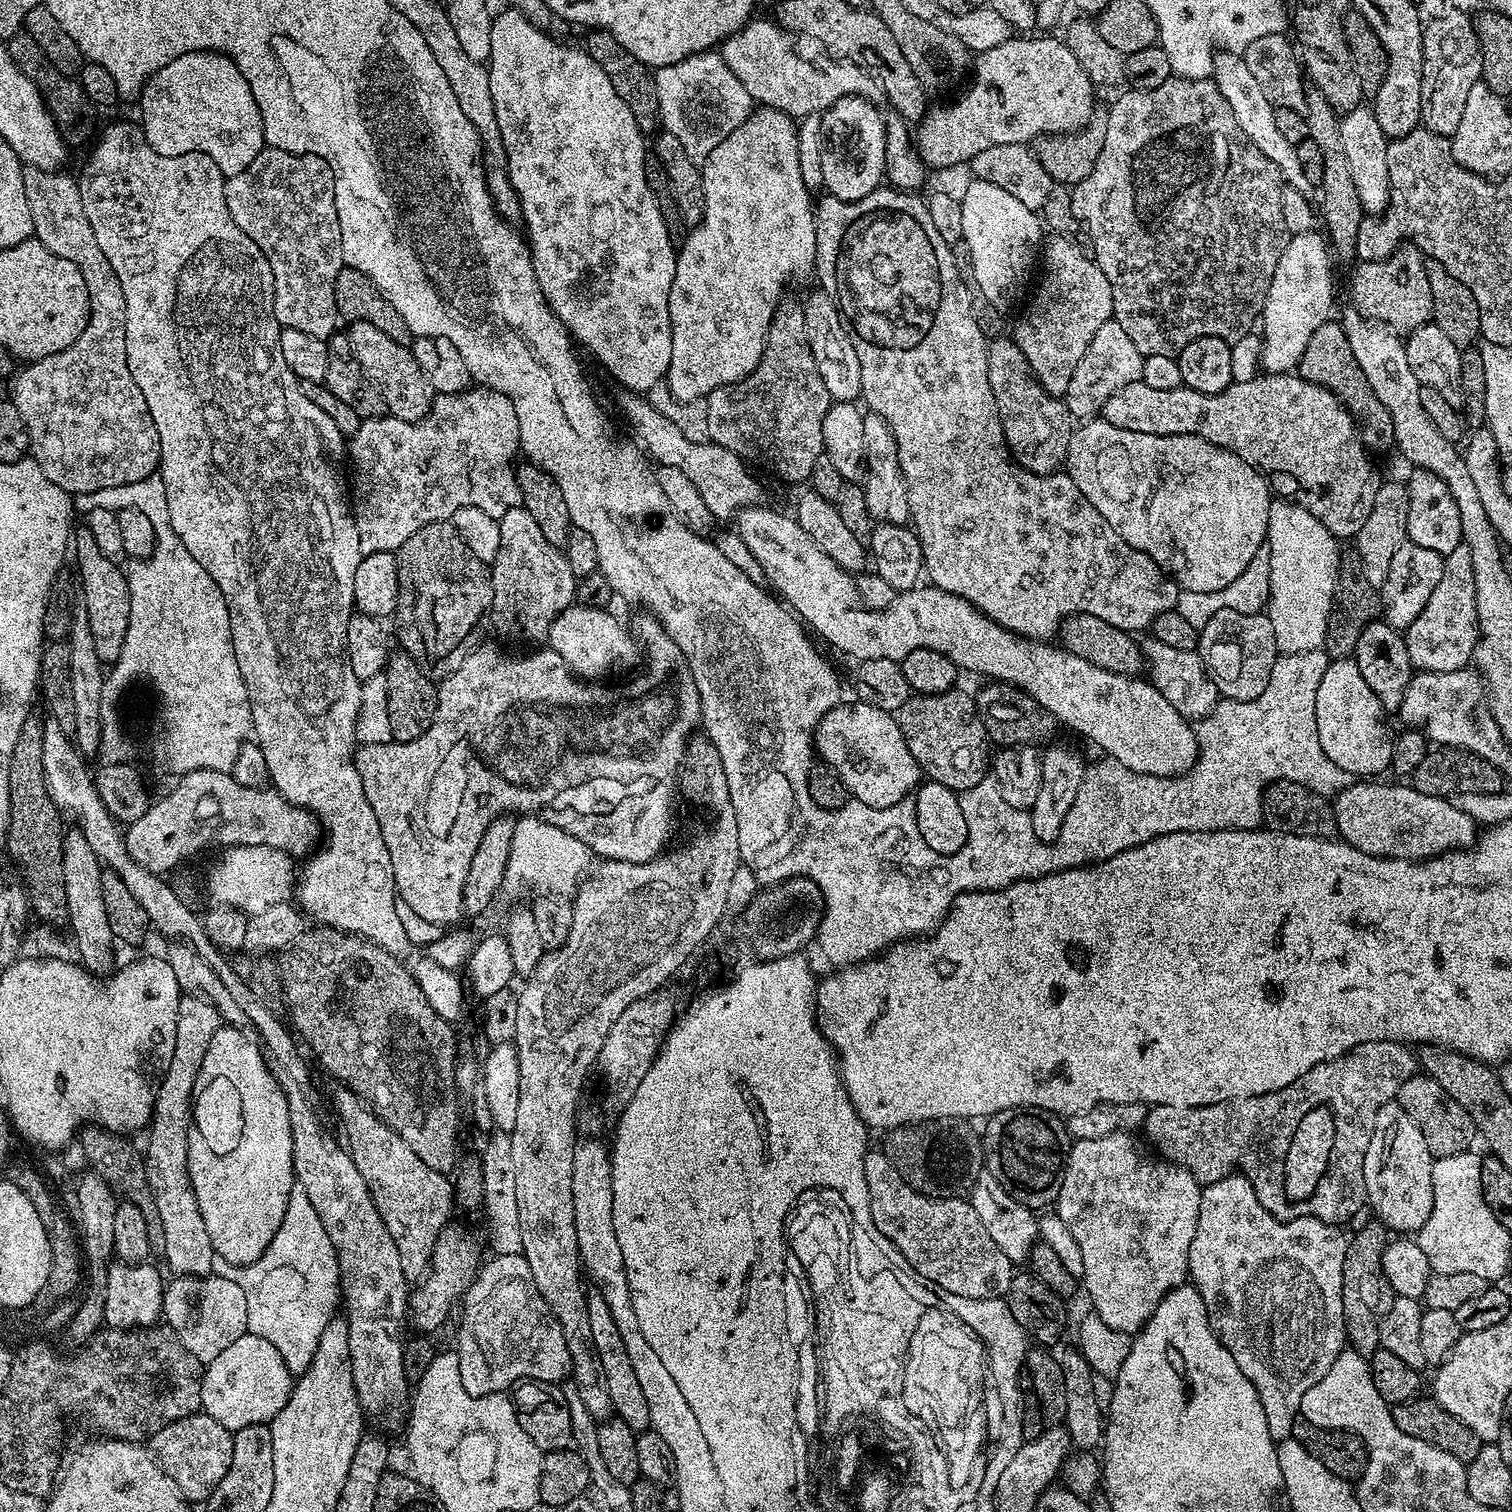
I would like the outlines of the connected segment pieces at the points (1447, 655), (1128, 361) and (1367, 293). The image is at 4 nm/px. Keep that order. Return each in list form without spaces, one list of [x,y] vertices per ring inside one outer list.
[[[1461,543],[1450,554],[1444,557],[1442,578],[1430,594],[1430,602],[1426,602],[1426,610],[1410,622],[1410,626],[1403,629],[1406,642],[1406,654],[1410,654],[1413,669],[1421,672],[1449,672],[1459,668],[1469,667],[1476,654],[1476,643],[1480,640],[1480,627],[1478,626],[1478,610],[1476,609],[1476,595],[1474,594],[1474,566],[1470,562],[1470,550]]]
[[[1113,318],[1102,322],[1102,327],[1098,334],[1094,334],[1090,346],[1086,346],[1086,354],[1082,354],[1082,362],[1078,362],[1070,378],[1070,386],[1062,397],[1068,405],[1069,414],[1080,422],[1095,417],[1115,392],[1140,379],[1144,358],[1138,346],[1130,342],[1126,330],[1122,330],[1118,321]]]
[[[1401,246],[1385,260],[1366,260],[1357,263],[1352,272],[1351,307],[1364,316],[1385,324],[1400,334],[1421,328],[1432,320],[1432,295],[1430,282],[1424,269],[1425,257],[1415,246]]]

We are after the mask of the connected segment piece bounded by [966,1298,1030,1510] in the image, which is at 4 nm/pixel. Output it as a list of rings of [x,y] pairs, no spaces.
[[[970,1298],[966,1301],[966,1321],[970,1331],[979,1336],[984,1345],[986,1353],[986,1372],[992,1376],[992,1389],[987,1389],[983,1397],[983,1412],[987,1420],[987,1439],[990,1441],[990,1450],[987,1453],[988,1465],[984,1468],[984,1478],[979,1481],[978,1486],[984,1489],[985,1510],[993,1507],[995,1498],[995,1487],[998,1486],[998,1478],[1013,1460],[1014,1454],[1024,1444],[1022,1438],[1022,1410],[1020,1401],[1022,1399],[1022,1387],[1020,1380],[1022,1369],[1025,1367],[1030,1347],[1030,1337],[1027,1332],[1018,1326],[1014,1314],[1010,1314],[1010,1306],[1004,1298]]]

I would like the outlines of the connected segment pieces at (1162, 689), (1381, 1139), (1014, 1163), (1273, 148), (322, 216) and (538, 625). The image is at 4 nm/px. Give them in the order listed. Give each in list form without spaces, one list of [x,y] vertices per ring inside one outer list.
[[[1148,638],[1142,644],[1142,660],[1146,665],[1146,672],[1148,668],[1147,679],[1185,720],[1199,722],[1215,710],[1221,695],[1209,678],[1208,669],[1204,667],[1199,651],[1174,650],[1174,646],[1166,646],[1166,642]]]
[[[1398,1103],[1384,1104],[1382,1110],[1374,1118],[1374,1134],[1366,1150],[1365,1184],[1367,1207],[1376,1211],[1376,1216],[1396,1234],[1416,1234],[1422,1226],[1426,1226],[1426,1218],[1430,1218],[1430,1210],[1434,1210],[1434,1182],[1432,1181],[1433,1154],[1430,1146],[1426,1146],[1426,1138],[1422,1138],[1422,1130],[1402,1110]]]
[[[1011,1108],[987,1117],[985,1124],[988,1125],[982,1128],[982,1143],[987,1171],[992,1172],[1002,1187],[1027,1208],[1044,1210],[1055,1205],[1062,1186],[1064,1167],[1068,1164],[1070,1137],[1067,1123],[1055,1112],[1047,1112],[1041,1108]]]
[[[1217,51],[1210,64],[1210,72],[1222,96],[1226,98],[1226,102],[1230,102],[1230,110],[1234,110],[1236,124],[1246,133],[1249,142],[1258,146],[1258,150],[1262,150],[1262,154],[1266,154],[1266,158],[1270,158],[1270,162],[1278,166],[1281,176],[1291,187],[1305,194],[1311,193],[1314,186],[1306,182],[1306,174],[1302,174],[1302,165],[1298,162],[1296,145],[1286,142],[1286,137],[1277,130],[1272,113],[1274,105],[1266,98],[1262,86],[1258,86],[1258,78],[1250,74],[1250,66],[1246,66],[1243,55]]]
[[[265,146],[242,174],[225,179],[224,193],[230,218],[238,222],[238,230],[254,241],[258,250],[266,254],[266,262],[270,262],[274,274],[274,314],[280,327],[302,330],[302,334],[321,338],[331,336],[338,328],[334,282],[346,265],[336,209],[336,179],[332,177],[330,166],[317,156],[295,156],[286,150]]]
[[[517,506],[499,517],[502,542],[498,558],[491,564],[492,610],[490,624],[508,640],[525,640],[528,644],[547,641],[548,631],[562,610],[572,607],[578,577],[570,570],[561,549],[550,546],[530,510]]]

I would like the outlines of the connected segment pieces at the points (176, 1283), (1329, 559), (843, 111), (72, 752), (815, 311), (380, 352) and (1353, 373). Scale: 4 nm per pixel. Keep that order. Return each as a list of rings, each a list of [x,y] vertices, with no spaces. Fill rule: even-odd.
[[[209,1274],[206,1276],[176,1276],[175,1278],[169,1279],[167,1281],[166,1287],[164,1289],[164,1314],[163,1319],[165,1321],[168,1320],[167,1327],[170,1329],[172,1327],[172,1332],[174,1335],[177,1336],[175,1339],[178,1341],[179,1347],[185,1348],[186,1351],[188,1351],[190,1354],[194,1354],[194,1358],[198,1358],[200,1360],[201,1365],[207,1366],[211,1360],[214,1358],[218,1358],[218,1354],[222,1354],[222,1350],[226,1350],[226,1346],[230,1346],[230,1342],[238,1342],[238,1338],[242,1338],[247,1332],[248,1332],[248,1315],[246,1314],[246,1294],[242,1294],[242,1286],[238,1286],[238,1282],[230,1282],[230,1278],[226,1278],[225,1276],[219,1275],[219,1274]]]
[[[1283,498],[1273,499],[1270,506],[1270,518],[1268,519],[1268,539],[1270,546],[1270,590],[1269,600],[1266,607],[1266,615],[1270,618],[1270,626],[1274,626],[1274,638],[1276,639],[1276,647],[1281,653],[1289,652],[1305,652],[1306,650],[1314,650],[1315,648],[1323,648],[1324,639],[1326,638],[1326,626],[1330,618],[1330,610],[1332,609],[1332,595],[1336,589],[1336,575],[1340,569],[1340,553],[1342,551],[1337,537],[1330,534],[1330,530],[1326,530],[1326,526],[1322,526],[1322,522],[1318,522],[1318,518],[1314,518],[1314,514],[1310,514],[1310,510],[1306,510],[1300,504],[1293,504],[1292,501]]]
[[[844,96],[820,116],[824,131],[822,178],[824,188],[839,200],[861,200],[881,187],[886,176],[886,116],[866,96]]]
[[[50,726],[44,731],[42,742],[42,766],[46,778],[46,790],[61,815],[80,822],[82,832],[94,851],[101,867],[115,871],[119,866],[128,864],[129,852],[125,848],[123,829],[106,810],[105,804],[96,789],[93,773],[88,773],[84,765],[85,757],[79,747],[58,727]],[[70,817],[70,818],[69,818]]]
[[[817,290],[809,294],[808,301],[803,301],[802,307],[806,338],[810,342],[814,362],[818,362],[818,374],[822,374],[822,382],[826,382],[826,390],[833,401],[859,401],[862,390],[862,362],[858,362],[854,342],[850,342],[850,334],[844,326],[844,319],[840,317],[840,310],[835,300],[827,292]]]
[[[361,320],[351,321],[346,331],[350,338],[350,350],[354,358],[360,364],[360,369],[365,376],[375,384],[382,394],[385,409],[399,420],[405,420],[415,424],[417,420],[423,420],[428,411],[432,409],[432,380],[422,374],[418,362],[414,362],[414,354],[411,347],[406,344],[394,342],[378,326],[370,326],[370,322]]]
[[[1330,318],[1314,335],[1310,342],[1306,342],[1306,350],[1302,350],[1302,358],[1298,365],[1298,375],[1306,382],[1318,384],[1330,390],[1346,406],[1346,410],[1356,422],[1356,430],[1360,440],[1364,443],[1369,453],[1384,452],[1391,449],[1396,443],[1394,438],[1394,422],[1390,419],[1390,410],[1382,406],[1378,394],[1366,382],[1366,374],[1362,374],[1362,366],[1354,358],[1354,350],[1350,350],[1350,342],[1346,342],[1343,323]]]

